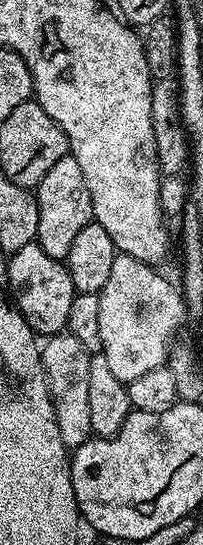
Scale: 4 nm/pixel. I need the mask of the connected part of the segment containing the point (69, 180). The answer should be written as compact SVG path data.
M66 156L53 163L49 175L41 179L34 190L39 208L37 223L37 240L45 255L53 255L53 259L63 261L69 255L69 247L73 247L73 238L93 220L93 199L89 197L89 187L85 185L85 174L77 164L77 159Z

